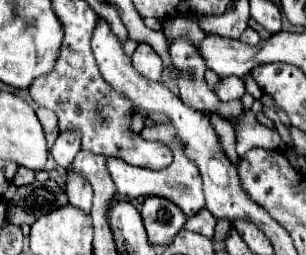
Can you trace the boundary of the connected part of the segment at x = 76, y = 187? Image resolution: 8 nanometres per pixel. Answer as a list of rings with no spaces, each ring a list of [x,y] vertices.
[[[72,166],[66,168],[64,180],[66,180],[66,188],[64,190],[66,190],[68,202],[78,206],[86,214],[90,214],[90,206],[92,206],[92,188],[90,188],[90,182],[86,178],[78,176]]]

